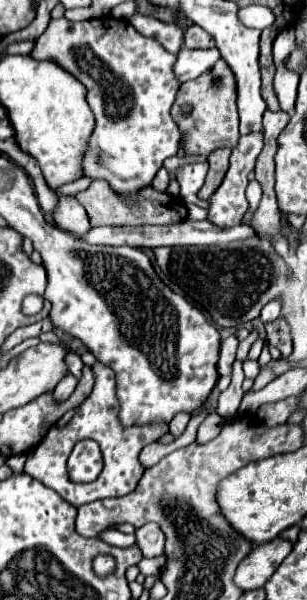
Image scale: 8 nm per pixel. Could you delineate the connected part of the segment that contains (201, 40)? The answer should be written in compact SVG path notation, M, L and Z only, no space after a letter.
M192 25L192 27L186 29L184 47L186 47L186 49L212 49L212 47L214 47L214 39L212 39L210 33L206 33L202 27Z

